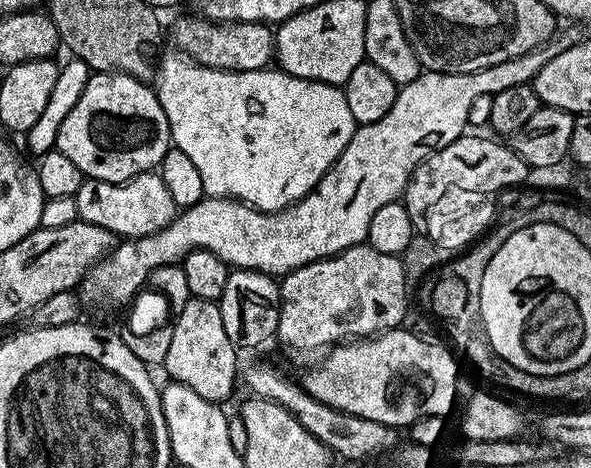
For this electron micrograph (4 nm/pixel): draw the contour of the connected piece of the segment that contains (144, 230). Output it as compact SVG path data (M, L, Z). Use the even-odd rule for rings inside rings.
M156 171L140 173L120 185L85 179L75 199L79 220L94 223L120 239L154 235L171 224L178 214L178 206L170 199L170 191L166 191L166 183L162 183Z

